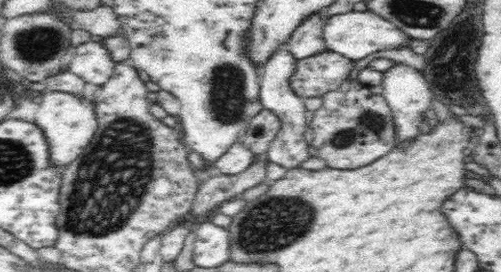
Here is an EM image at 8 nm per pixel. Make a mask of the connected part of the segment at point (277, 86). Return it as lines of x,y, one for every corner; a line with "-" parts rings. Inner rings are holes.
283,48
278,53
274,53
272,59
266,63
266,67
258,72
260,74
260,87
258,87
257,101
260,102
262,110
272,114
278,120
280,127
278,128
278,133
270,141
266,155
268,155
268,159
272,163
288,170
300,168
304,160
309,158
304,138
304,128
307,126
304,118
304,113
306,112
304,101
302,98
294,96
288,90
288,84
286,84
286,78
290,77
292,70
296,69
296,63
296,59

